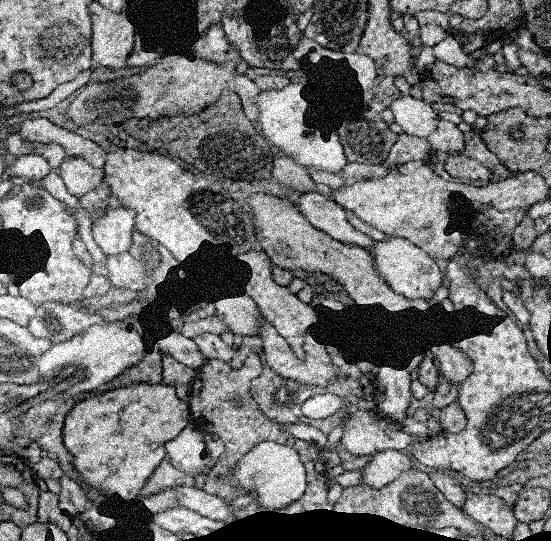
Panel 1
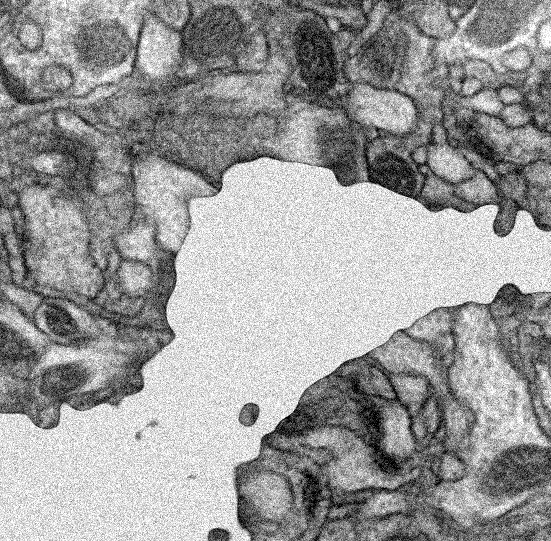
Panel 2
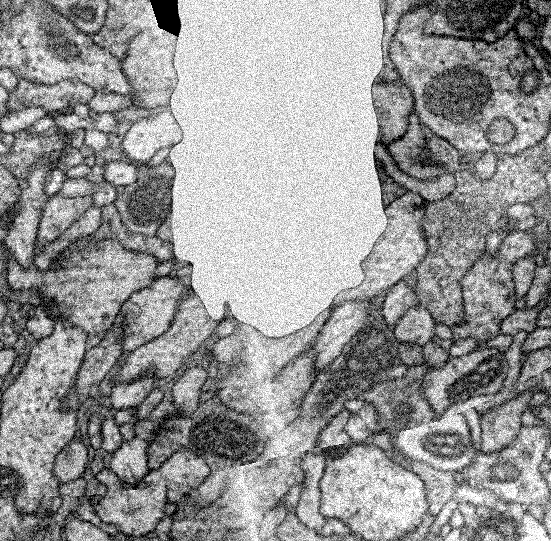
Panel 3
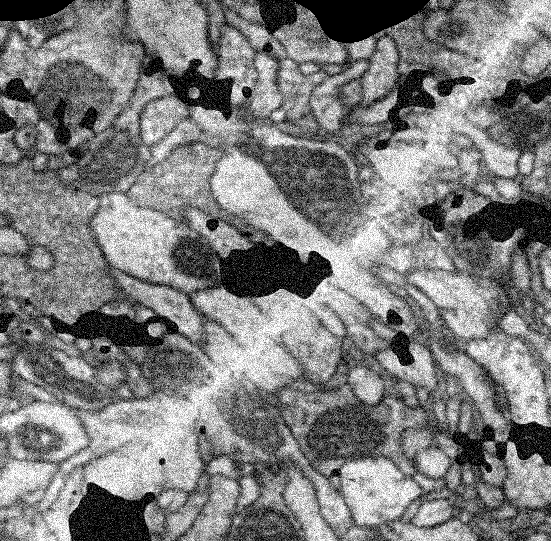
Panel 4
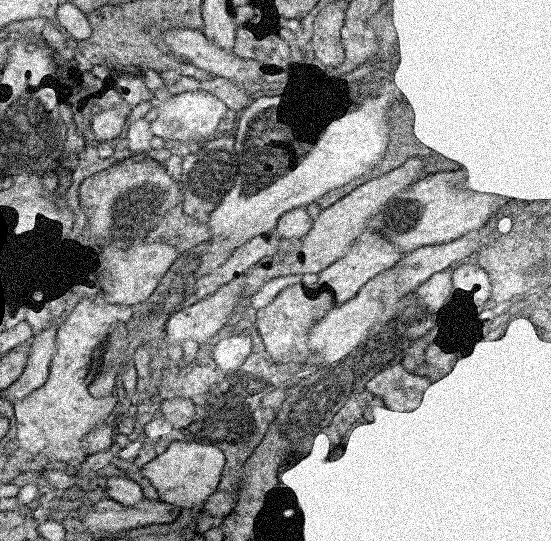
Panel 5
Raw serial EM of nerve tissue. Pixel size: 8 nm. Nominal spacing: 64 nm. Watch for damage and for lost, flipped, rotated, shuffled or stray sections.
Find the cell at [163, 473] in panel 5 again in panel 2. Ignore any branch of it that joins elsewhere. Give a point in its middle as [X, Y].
[355, 466]

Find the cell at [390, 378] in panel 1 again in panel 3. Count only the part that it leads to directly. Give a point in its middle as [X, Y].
[129, 463]

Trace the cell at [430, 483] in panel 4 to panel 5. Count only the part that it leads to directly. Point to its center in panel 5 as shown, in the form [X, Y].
[179, 412]

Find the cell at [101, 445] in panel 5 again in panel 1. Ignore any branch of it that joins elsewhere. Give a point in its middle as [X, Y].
[293, 243]

